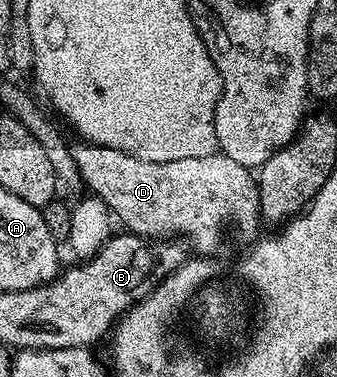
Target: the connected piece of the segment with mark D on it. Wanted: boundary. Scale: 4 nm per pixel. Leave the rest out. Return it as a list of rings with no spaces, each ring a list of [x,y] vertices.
[[[81,140],[69,149],[81,185],[90,186],[89,193],[104,200],[111,215],[117,221],[119,218],[131,234],[151,240],[183,238],[195,255],[207,260],[213,259],[213,254],[237,255],[259,237],[255,175],[251,167],[236,164],[227,154],[215,152],[189,160],[153,162]]]

